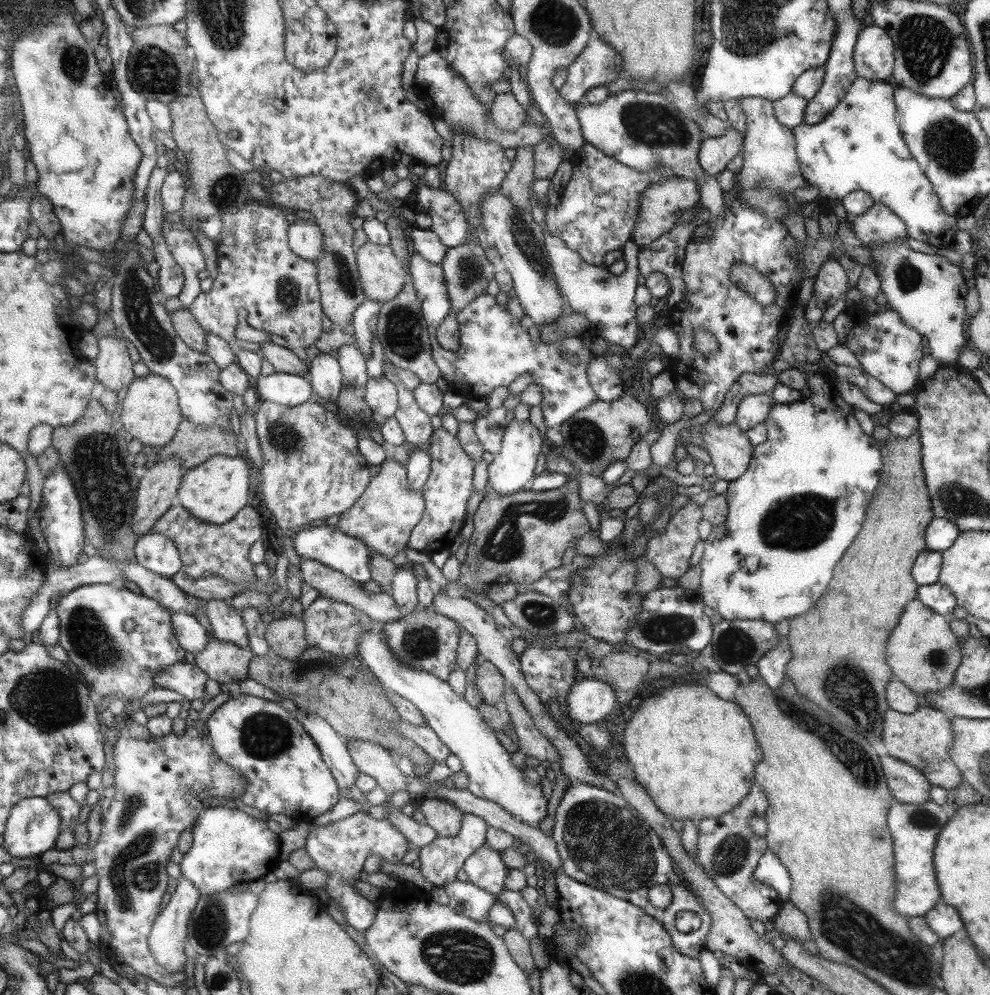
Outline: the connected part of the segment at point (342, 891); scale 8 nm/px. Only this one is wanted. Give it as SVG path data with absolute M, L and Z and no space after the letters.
M360 811L344 820L338 820L326 826L316 826L308 835L305 849L314 860L315 868L328 874L325 890L330 900L338 902L344 910L346 922L352 928L362 932L372 926L378 913L374 903L362 897L352 887L354 881L360 878L367 856L379 854L389 863L400 863L411 846L410 840L404 834L400 834L388 820L375 819Z

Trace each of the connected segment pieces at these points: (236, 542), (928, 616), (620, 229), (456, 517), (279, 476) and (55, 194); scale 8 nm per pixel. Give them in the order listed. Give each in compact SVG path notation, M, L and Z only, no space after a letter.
M176 502L163 518L156 521L152 531L160 532L174 542L182 557L182 570L194 580L220 575L233 584L251 584L254 581L254 568L248 560L248 548L260 538L260 518L252 507L243 508L230 522L216 525L200 520Z
M917 599L907 605L899 624L892 631L887 654L887 662L892 666L897 680L904 682L922 701L928 692L934 694L942 688L948 688L963 663L960 640L951 628L948 617L934 613Z
M588 143L575 153L570 163L570 182L546 208L546 228L586 263L603 266L609 252L622 250L631 240L632 231L636 230L636 219L640 215L641 193L648 186L674 175L670 175L663 167L649 172L637 172Z
M440 428L430 436L430 474L422 490L424 495L424 516L415 530L411 532L408 546L420 552L432 553L448 549L460 534L466 518L466 504L472 496L472 470L474 460L464 452L457 436Z
M317 399L294 407L259 401L255 429L264 458L264 465L260 468L264 476L262 498L283 530L298 529L312 520L327 519L334 514L342 515L350 511L371 484L372 472L369 462L359 450L358 435L348 424L343 424L336 410L321 404Z
M58 6L46 14L50 14L50 23L20 37L10 47L9 55L25 115L25 133L33 162L39 170L39 193L50 197L54 203L62 221L62 234L70 247L79 245L107 253L117 252L136 194L135 175L143 159L142 150L135 144L123 106L111 90L112 79L100 68L94 47L76 22L74 13Z

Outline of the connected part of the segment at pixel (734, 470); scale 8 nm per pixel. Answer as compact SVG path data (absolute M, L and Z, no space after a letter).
M711 420L700 427L704 448L715 468L715 478L728 482L739 479L748 470L754 455L754 446L747 432L735 422L718 424Z

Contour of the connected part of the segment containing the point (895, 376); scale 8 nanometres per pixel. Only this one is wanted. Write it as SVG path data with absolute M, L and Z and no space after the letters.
M848 304L832 323L840 345L855 354L860 366L886 388L896 395L904 395L918 384L918 364L927 354L922 352L922 333L904 324L890 305L880 305L878 311L868 313L864 305Z

